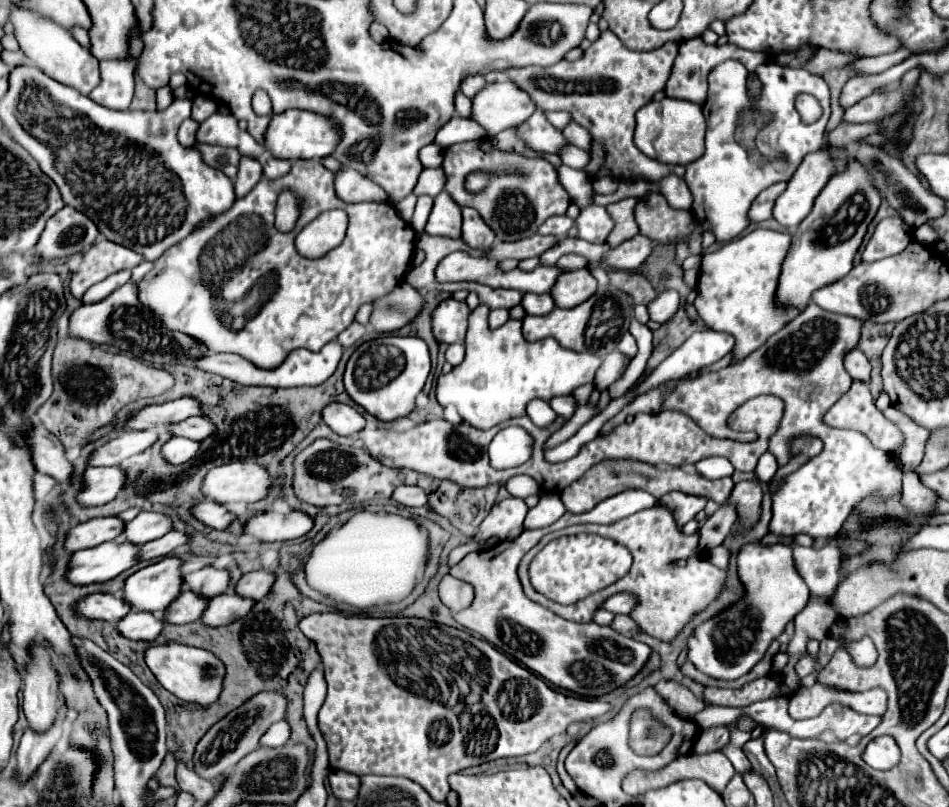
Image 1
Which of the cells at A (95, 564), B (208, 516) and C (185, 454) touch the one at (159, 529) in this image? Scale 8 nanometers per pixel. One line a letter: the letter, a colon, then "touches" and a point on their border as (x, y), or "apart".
A: touches (128, 542)
B: apart
C: apart

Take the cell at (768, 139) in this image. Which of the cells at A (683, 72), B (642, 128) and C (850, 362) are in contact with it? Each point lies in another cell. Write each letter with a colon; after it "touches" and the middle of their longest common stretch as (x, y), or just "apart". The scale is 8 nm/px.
A: touches (746, 79)
B: touches (704, 137)
C: apart

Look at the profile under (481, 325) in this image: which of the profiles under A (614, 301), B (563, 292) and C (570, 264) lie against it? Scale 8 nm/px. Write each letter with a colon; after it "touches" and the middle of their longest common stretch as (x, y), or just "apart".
A: touches (557, 341)
B: apart
C: apart

